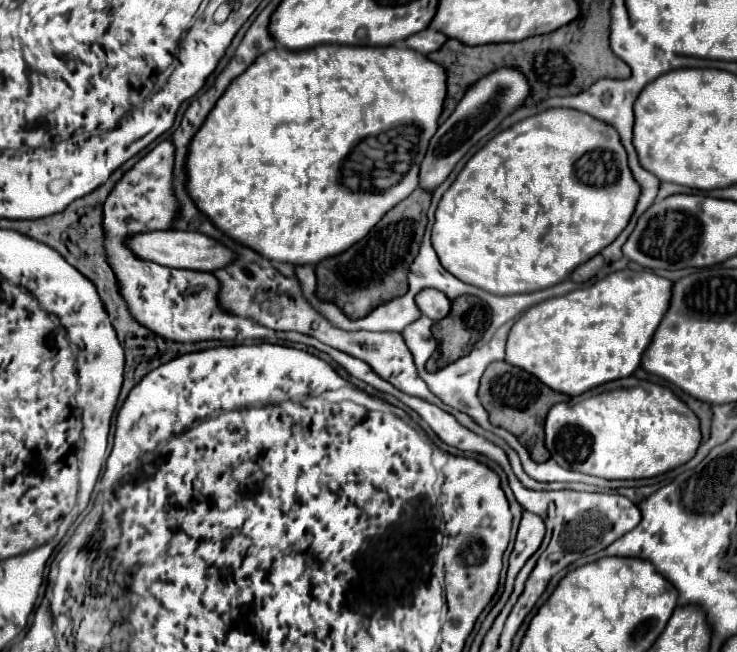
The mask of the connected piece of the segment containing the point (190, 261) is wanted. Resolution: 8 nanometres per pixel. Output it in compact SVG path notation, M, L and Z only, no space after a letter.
M147 231L147 233L137 233L125 239L127 249L137 257L145 259L163 267L175 267L175 269L191 269L191 271L215 271L219 267L225 267L227 263L233 261L233 253L219 245L217 241L209 239L203 233L191 233L191 231Z

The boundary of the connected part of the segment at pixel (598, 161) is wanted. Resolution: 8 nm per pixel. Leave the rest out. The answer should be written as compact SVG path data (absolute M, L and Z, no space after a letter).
M553 107L537 115L531 115L515 123L513 127L497 133L465 163L465 167L461 169L453 185L445 191L443 199L439 201L431 241L433 241L433 249L437 251L443 267L447 267L447 271L451 271L457 279L463 279L465 283L471 283L493 295L515 295L515 293L541 291L541 289L547 289L547 287L553 287L565 281L573 273L575 267L583 265L593 255L601 253L601 249L607 247L627 227L629 217L635 209L637 197L639 197L639 185L635 183L635 179L631 179L631 171L627 167L627 153L623 151L623 145L619 143L619 135L615 135L615 129L607 127L605 123L599 123L599 119L591 119L591 115L583 115L583 111Z

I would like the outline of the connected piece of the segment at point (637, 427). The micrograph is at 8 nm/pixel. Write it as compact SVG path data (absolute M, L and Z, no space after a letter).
M635 377L611 381L605 391L589 391L571 397L567 403L557 403L545 419L545 447L551 457L561 467L603 479L645 479L661 475L689 461L695 455L699 441L701 433L695 413L669 389Z

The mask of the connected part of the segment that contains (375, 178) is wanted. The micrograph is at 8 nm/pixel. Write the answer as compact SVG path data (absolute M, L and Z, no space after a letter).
M319 45L307 51L287 51L287 49L271 49L263 53L239 79L233 79L215 107L209 111L207 119L199 127L197 135L193 135L187 157L185 157L185 189L197 209L205 213L211 223L223 231L233 241L255 249L259 255L267 255L267 259L291 265L317 265L319 261L343 253L351 243L357 243L367 235L379 219L395 207L395 203L403 201L411 191L417 189L419 163L427 151L429 139L437 131L437 121L443 111L443 99L447 95L445 87L445 69L425 55L401 47L349 47L349 45Z

